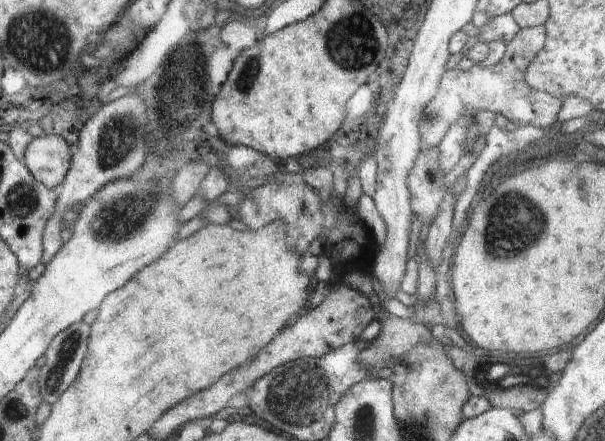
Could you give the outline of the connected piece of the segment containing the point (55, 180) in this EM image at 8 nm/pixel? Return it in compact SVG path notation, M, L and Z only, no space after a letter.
M61 135L34 137L25 149L23 162L49 190L55 190L71 168L69 147Z

